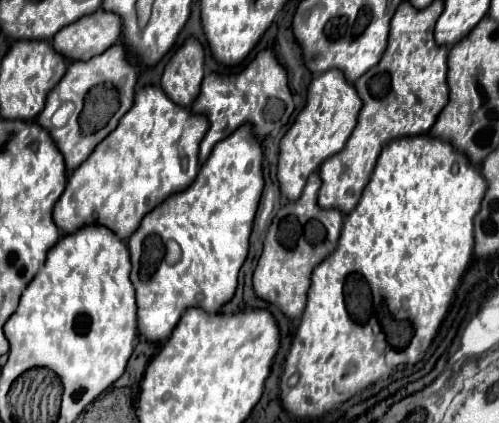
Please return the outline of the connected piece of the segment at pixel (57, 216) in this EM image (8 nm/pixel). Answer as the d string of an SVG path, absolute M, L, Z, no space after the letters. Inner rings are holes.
M147 85L135 93L133 107L121 117L117 129L109 133L109 137L95 147L95 151L79 165L73 173L69 173L67 187L59 197L53 219L63 233L73 233L87 223L101 223L113 229L119 237L129 239L131 233L139 227L139 221L145 213L159 205L173 191L185 189L191 185L199 171L199 143L209 129L209 121L205 115L191 113L189 107L181 107L173 103L167 93L159 85ZM187 157L189 165L183 171L181 159Z

